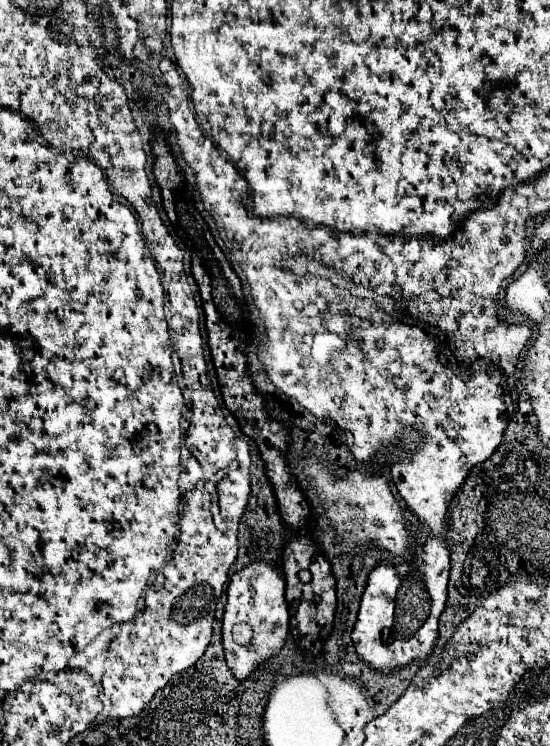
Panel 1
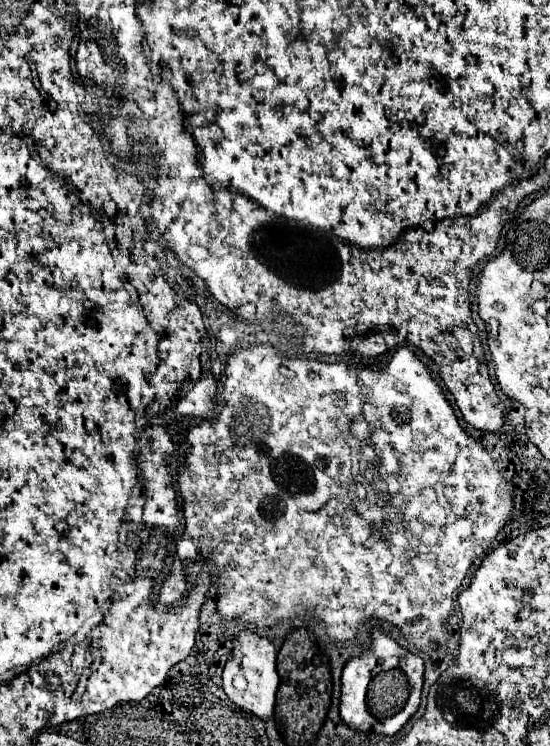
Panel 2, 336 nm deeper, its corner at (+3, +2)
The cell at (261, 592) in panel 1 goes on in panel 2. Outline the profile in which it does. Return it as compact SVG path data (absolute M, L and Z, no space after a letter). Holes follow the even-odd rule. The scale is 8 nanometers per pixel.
M242 630L232 640L232 656L224 666L224 692L226 696L244 712L252 712L260 718L270 718L274 712L276 692L280 686L280 678L276 672L276 646L274 638L260 636L250 630Z

